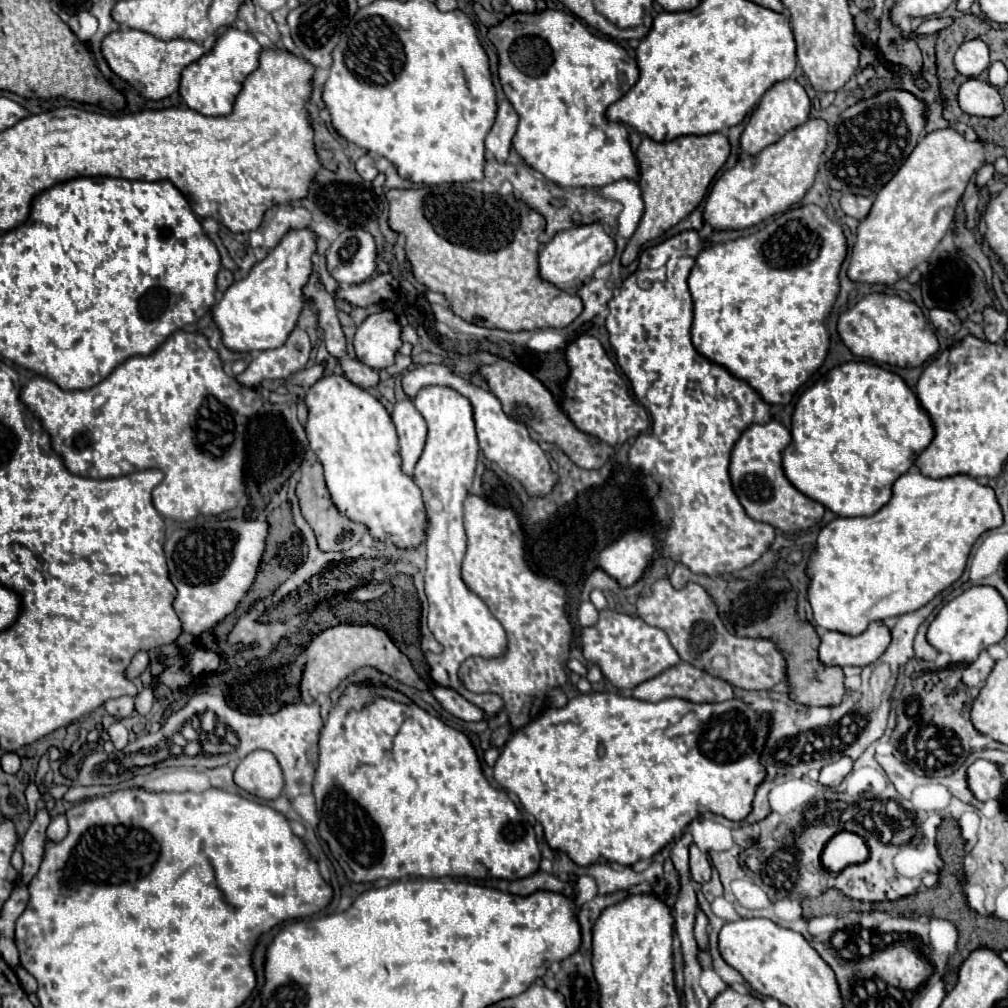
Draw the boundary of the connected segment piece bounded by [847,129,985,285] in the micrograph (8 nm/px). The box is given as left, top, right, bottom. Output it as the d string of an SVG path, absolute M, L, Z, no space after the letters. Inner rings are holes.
M939 129L933 133L927 133L913 153L907 157L907 161L897 169L897 173L891 177L889 183L885 183L869 211L869 215L859 221L857 227L857 241L851 249L851 261L847 269L847 277L851 281L861 283L883 283L893 285L899 279L905 279L919 263L931 257L947 229L951 227L955 207L971 179L971 175L983 165L983 143L981 141L967 141L963 135L959 135L953 129Z

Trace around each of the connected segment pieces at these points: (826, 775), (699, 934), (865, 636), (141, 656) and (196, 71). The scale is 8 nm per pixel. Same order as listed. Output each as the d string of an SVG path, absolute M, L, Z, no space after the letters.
M841 757L839 761L829 763L821 769L819 783L825 787L837 787L845 779L845 775L851 771L851 767L853 767L853 761L849 757Z
M699 911L699 913L697 913L697 921L695 921L695 939L697 939L697 945L699 945L701 949L705 949L707 943L709 943L709 937L707 937L707 925L709 925L709 921L707 921L705 913Z
M871 623L865 633L847 637L825 631L819 645L819 661L823 665L865 667L875 663L889 645L889 629L883 623Z
M139 651L133 659L131 659L131 663L129 663L129 667L125 669L125 675L129 677L129 679L135 679L135 677L139 677L145 669L147 669L147 663L149 663L149 657L147 657L147 653L145 651Z
M231 27L225 35L221 35L215 41L213 49L207 55L203 55L199 61L183 69L179 93L187 103L187 107L191 107L201 115L211 115L211 117L229 115L245 77L253 73L259 65L259 53L261 53L261 45L251 33Z

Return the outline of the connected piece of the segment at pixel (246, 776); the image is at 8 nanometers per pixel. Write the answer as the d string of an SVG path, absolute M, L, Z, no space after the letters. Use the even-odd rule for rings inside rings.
M257 749L249 753L235 769L235 783L261 799L277 799L283 789L283 773L273 753Z

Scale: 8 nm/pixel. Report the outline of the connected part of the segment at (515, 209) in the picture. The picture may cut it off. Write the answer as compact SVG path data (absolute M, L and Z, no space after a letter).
M435 185L435 187L415 187L415 189L389 189L385 193L387 201L389 201L389 229L403 235L405 237L405 261L413 273L413 277L423 283L429 291L437 291L441 293L447 301L449 307L455 315L459 315L461 319L479 325L479 327L489 327L489 329L503 329L503 331L533 331L533 329L547 329L547 327L555 327L555 329L563 329L567 327L581 311L583 311L583 303L577 295L569 295L561 289L557 289L551 283L543 283L539 279L539 265L537 265L537 253L539 253L539 235L545 231L545 219L529 209L523 201L517 201L513 195L509 197L501 197L501 195L485 195L479 191L473 191L469 187L463 185Z

